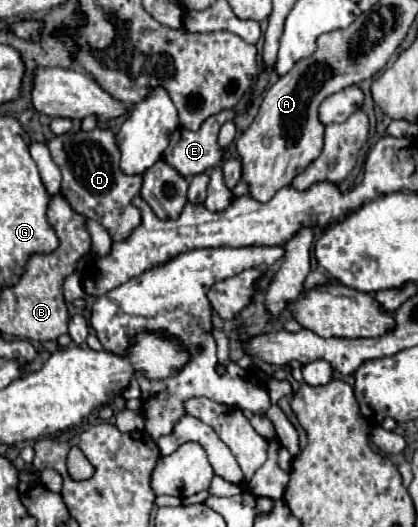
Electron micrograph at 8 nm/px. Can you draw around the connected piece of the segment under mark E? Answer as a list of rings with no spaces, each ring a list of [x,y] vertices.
[[[234,109],[220,111],[208,117],[198,131],[176,129],[170,137],[170,145],[164,151],[164,161],[172,165],[182,177],[194,177],[206,173],[214,165],[222,163],[222,149],[218,147],[220,127],[236,115]]]

